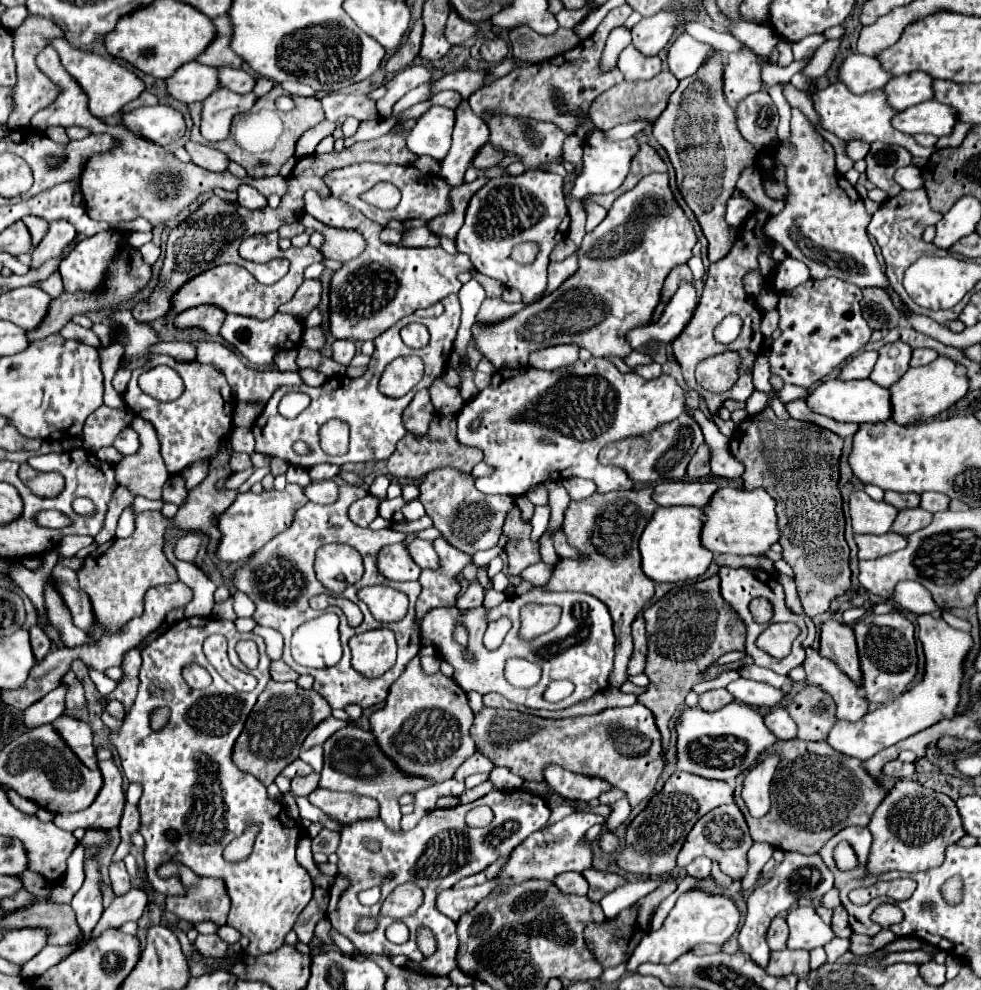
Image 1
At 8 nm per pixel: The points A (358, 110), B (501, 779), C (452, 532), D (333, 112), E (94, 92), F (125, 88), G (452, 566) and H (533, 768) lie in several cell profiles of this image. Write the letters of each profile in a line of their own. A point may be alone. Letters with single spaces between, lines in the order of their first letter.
A D
B
C
E F
G
H

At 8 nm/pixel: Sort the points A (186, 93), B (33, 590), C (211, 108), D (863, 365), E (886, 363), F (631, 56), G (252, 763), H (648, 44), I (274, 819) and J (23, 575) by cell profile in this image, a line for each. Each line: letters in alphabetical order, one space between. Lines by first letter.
A
B J
C
D
E
F
G
H
I

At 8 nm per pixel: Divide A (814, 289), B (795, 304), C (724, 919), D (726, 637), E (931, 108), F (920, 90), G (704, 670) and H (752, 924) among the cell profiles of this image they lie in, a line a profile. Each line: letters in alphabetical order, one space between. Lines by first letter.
A B
C
D G
E
F
H

